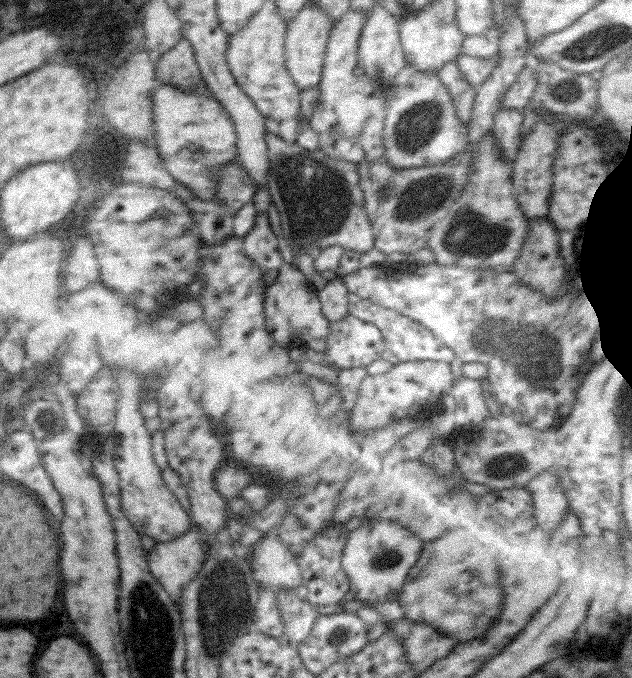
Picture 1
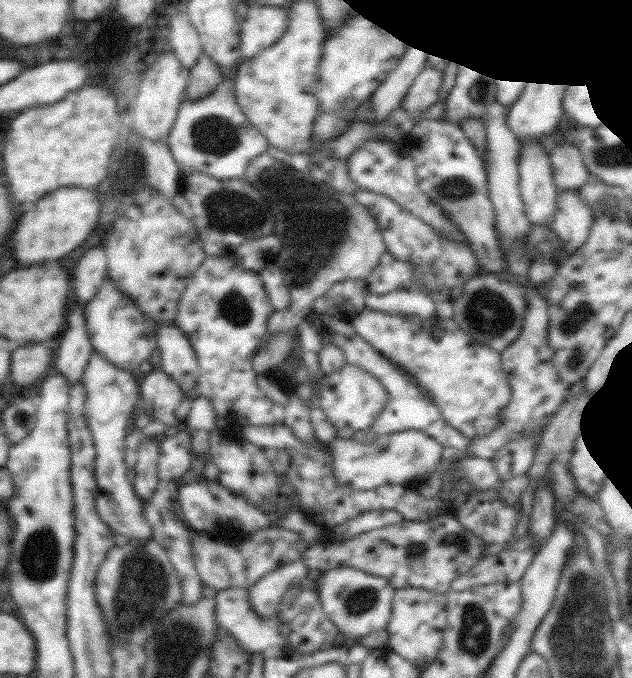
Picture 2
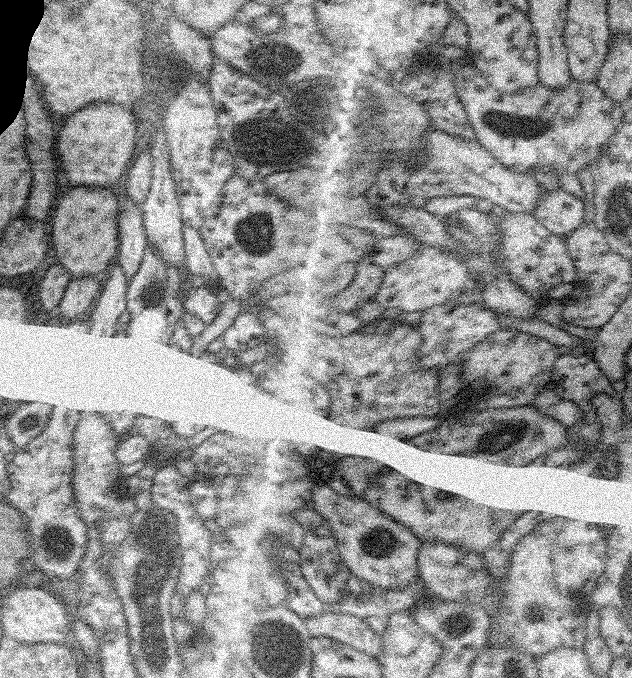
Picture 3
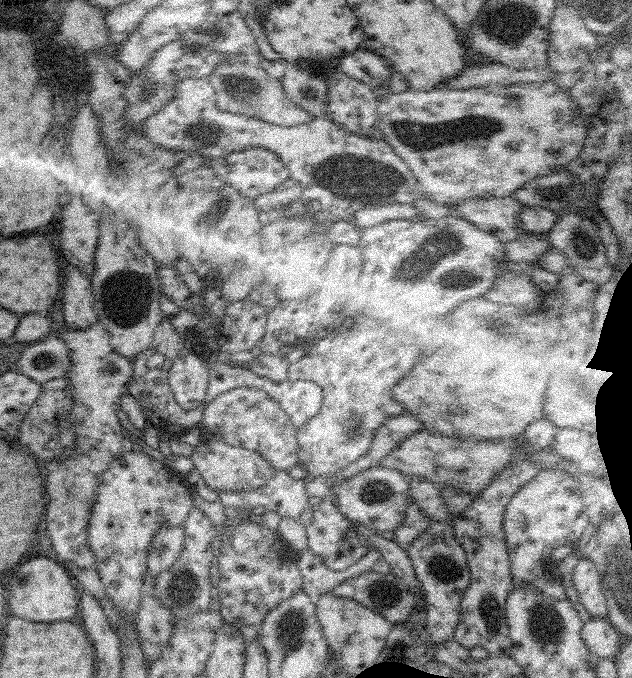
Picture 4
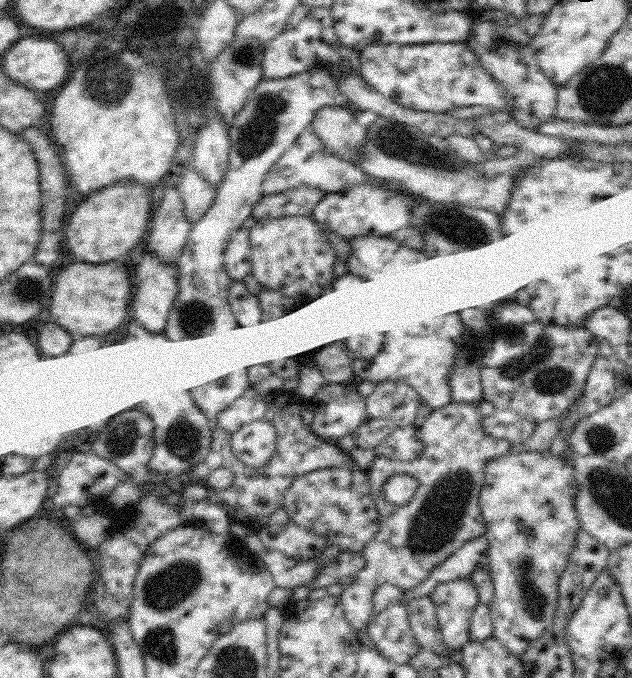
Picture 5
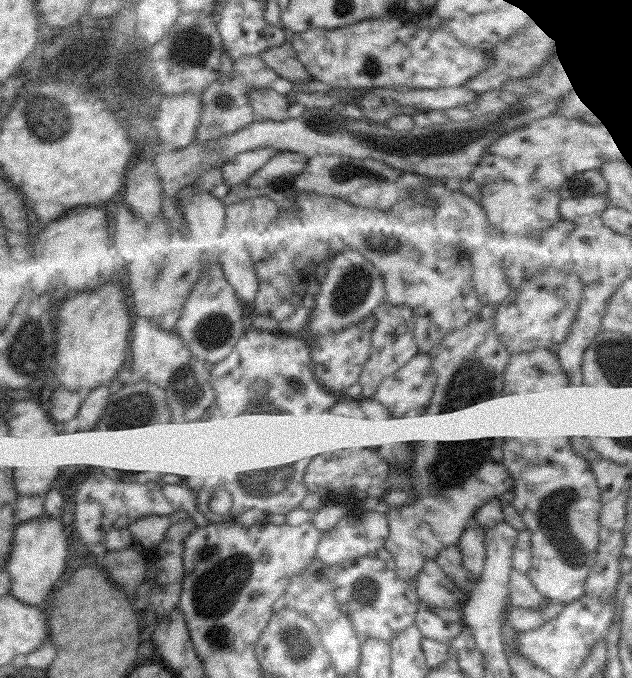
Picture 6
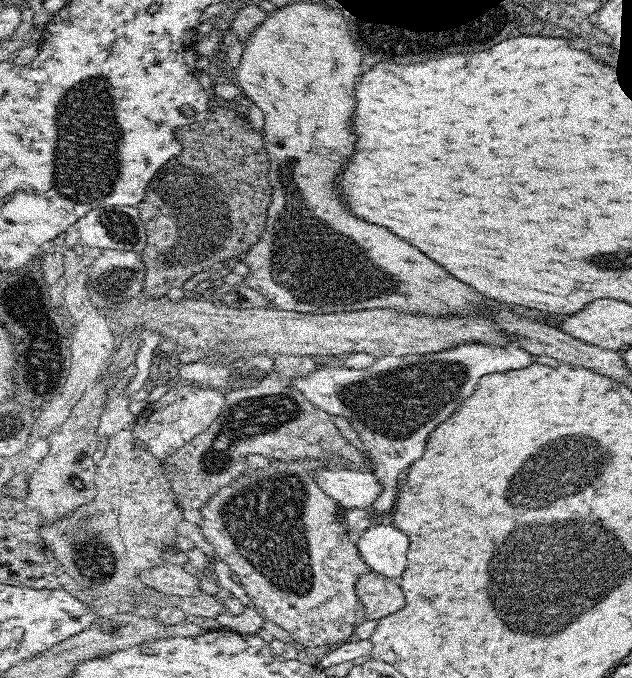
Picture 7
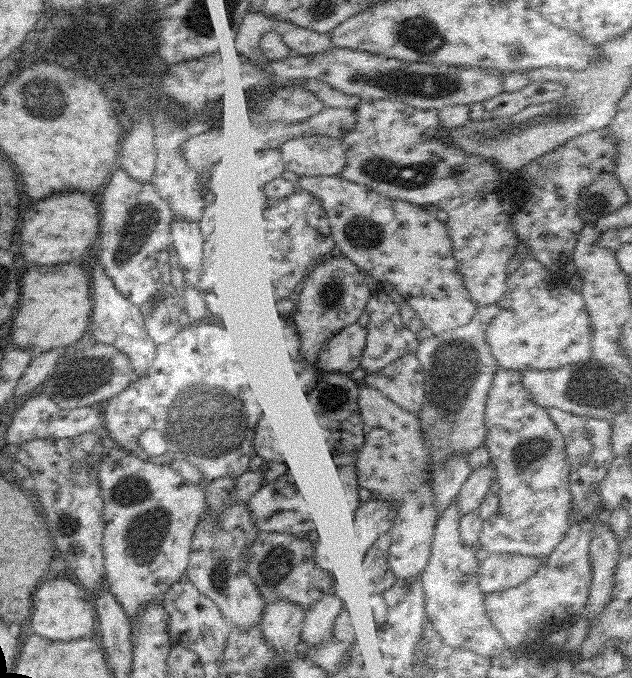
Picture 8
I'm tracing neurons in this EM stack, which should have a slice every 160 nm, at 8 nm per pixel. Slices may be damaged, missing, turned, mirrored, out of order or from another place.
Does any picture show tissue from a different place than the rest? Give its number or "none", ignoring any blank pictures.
7

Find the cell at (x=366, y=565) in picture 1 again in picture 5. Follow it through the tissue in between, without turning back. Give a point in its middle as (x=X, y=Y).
(x=454, y=602)

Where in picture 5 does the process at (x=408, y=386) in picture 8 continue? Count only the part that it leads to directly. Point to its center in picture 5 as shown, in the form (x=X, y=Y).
(x=402, y=446)

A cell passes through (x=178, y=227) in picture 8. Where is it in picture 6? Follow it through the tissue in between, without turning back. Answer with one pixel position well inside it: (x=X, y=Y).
(x=234, y=254)

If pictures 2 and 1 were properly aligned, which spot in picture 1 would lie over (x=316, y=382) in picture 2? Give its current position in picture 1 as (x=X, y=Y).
(x=330, y=332)

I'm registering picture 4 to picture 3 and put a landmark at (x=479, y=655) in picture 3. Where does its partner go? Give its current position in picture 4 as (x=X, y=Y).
(x=463, y=601)

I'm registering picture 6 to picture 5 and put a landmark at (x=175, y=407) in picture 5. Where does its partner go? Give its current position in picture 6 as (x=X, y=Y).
(x=171, y=372)

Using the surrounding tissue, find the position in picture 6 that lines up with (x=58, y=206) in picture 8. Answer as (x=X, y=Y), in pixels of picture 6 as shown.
(x=64, y=238)

